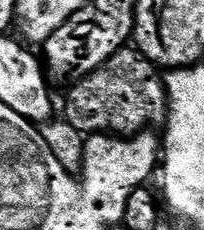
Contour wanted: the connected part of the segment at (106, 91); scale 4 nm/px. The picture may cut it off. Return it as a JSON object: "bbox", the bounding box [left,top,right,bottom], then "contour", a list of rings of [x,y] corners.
{"bbox":[62,46,168,138],"contour":[[[132,46],[124,47],[102,66],[98,66],[98,70],[89,76],[79,77],[72,86],[68,92],[68,109],[62,112],[62,116],[70,122],[70,126],[74,126],[74,130],[85,134],[115,134],[121,138],[131,138],[137,132],[156,126],[152,124],[163,125],[168,115],[168,92],[164,88],[161,69]]]}

